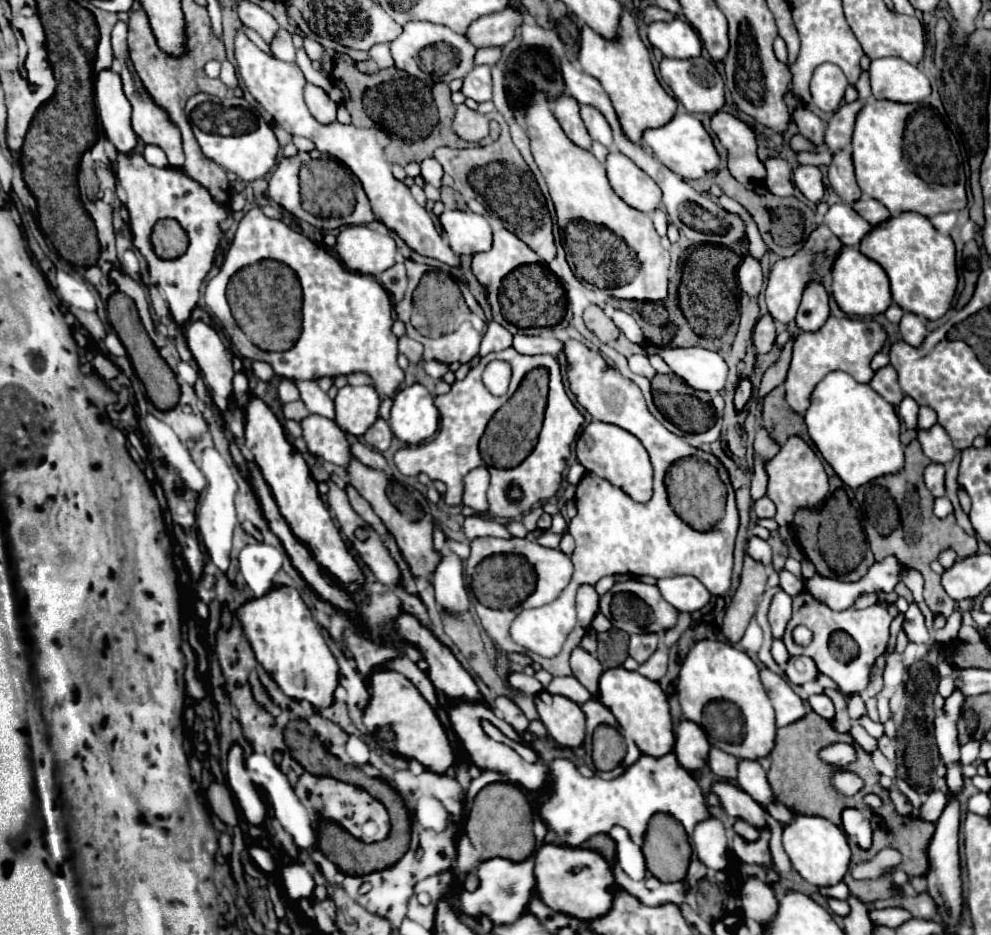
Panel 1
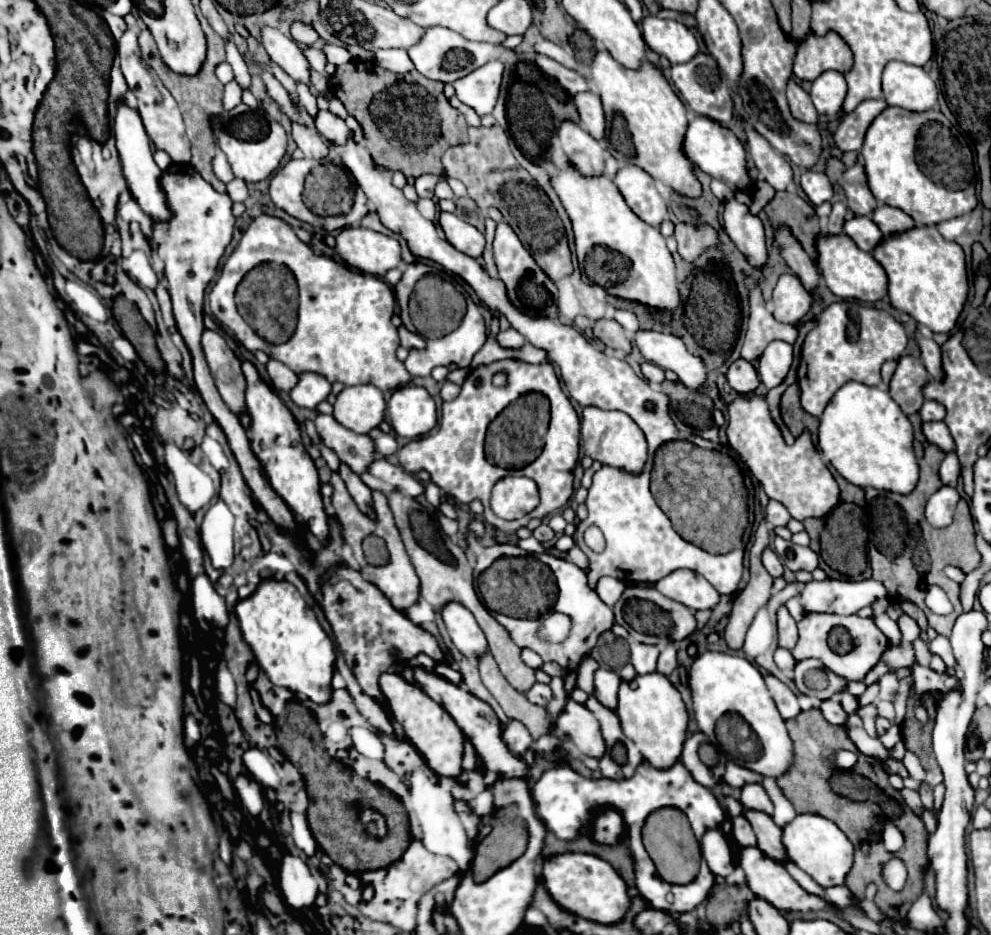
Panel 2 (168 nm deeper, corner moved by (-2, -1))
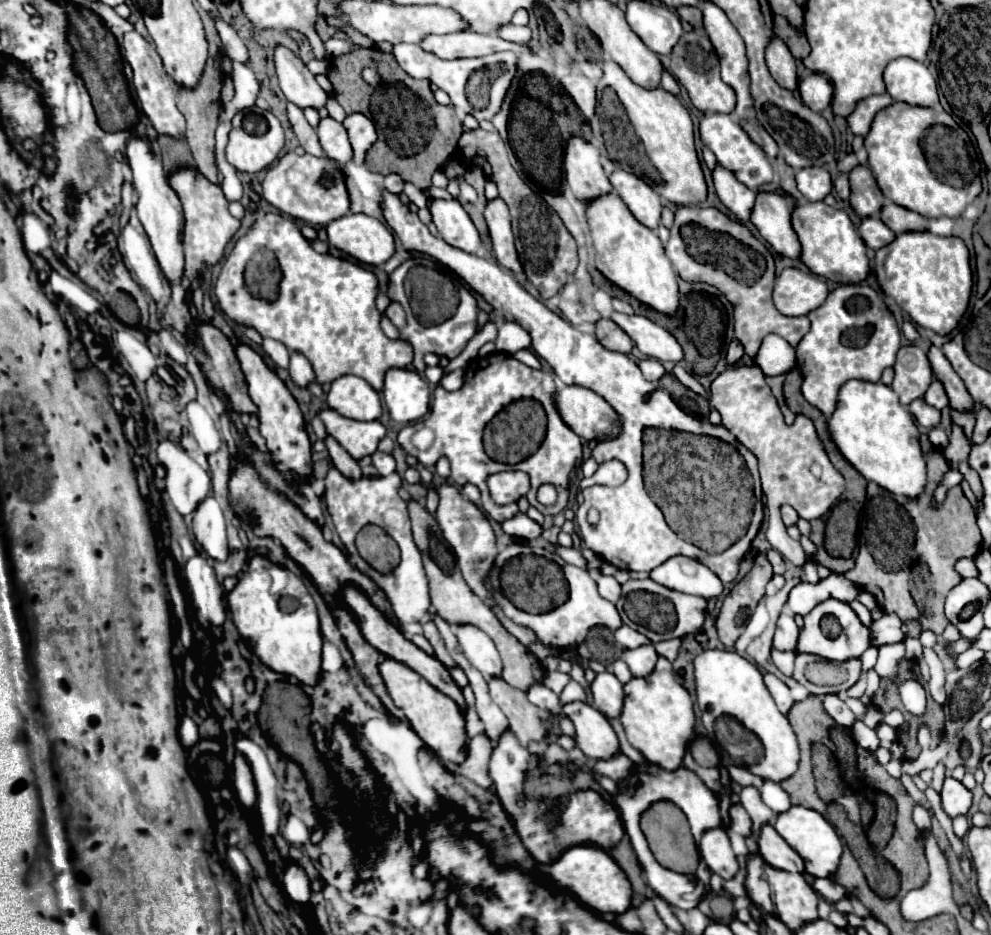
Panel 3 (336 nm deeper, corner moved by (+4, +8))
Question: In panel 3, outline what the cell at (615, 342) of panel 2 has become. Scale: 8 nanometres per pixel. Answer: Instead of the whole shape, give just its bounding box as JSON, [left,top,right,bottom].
[596,318,632,354]

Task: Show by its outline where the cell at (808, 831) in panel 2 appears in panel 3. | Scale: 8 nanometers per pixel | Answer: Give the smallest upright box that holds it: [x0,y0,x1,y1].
[774,806,842,878]

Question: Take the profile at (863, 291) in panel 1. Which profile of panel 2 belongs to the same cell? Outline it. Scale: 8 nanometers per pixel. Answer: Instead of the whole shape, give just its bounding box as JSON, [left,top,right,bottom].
[818,233,888,303]

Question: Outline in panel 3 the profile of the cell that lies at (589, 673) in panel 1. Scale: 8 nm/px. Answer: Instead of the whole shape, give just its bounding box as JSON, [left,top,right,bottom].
[590,672,624,718]

